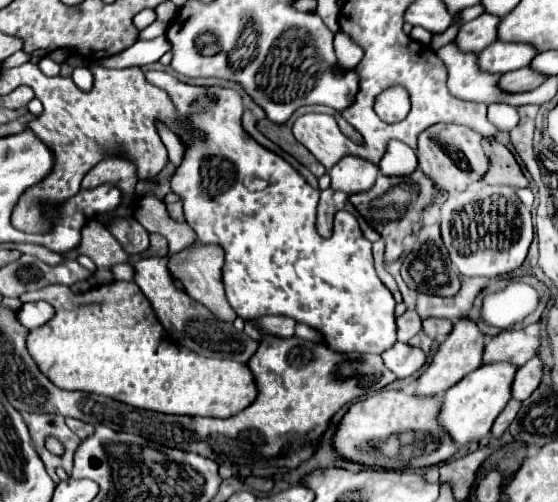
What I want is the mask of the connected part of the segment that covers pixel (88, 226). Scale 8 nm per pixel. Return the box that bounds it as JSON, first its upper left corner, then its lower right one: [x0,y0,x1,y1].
[63,219,131,283]

